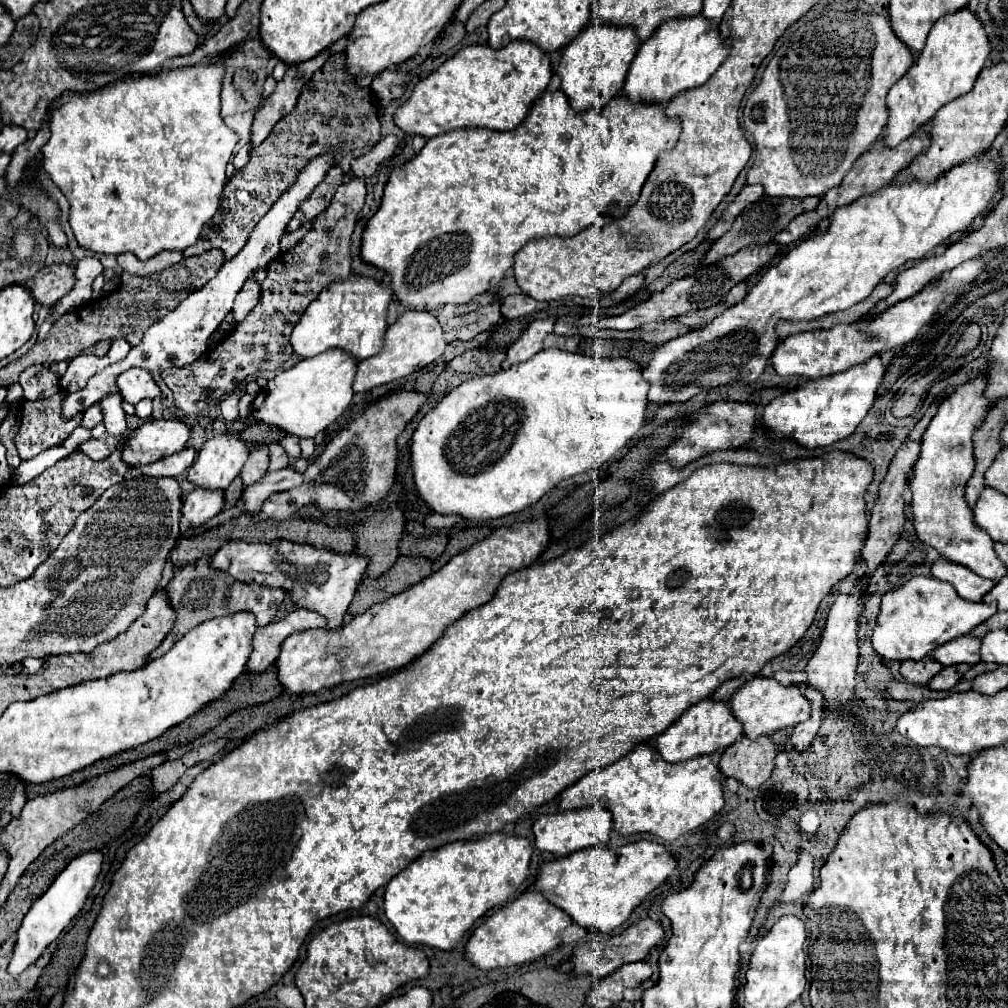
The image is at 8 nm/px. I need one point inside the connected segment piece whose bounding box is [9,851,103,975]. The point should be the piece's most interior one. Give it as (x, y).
(56, 908)

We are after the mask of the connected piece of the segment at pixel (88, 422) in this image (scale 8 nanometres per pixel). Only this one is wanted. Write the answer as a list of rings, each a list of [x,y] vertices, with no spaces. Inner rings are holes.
[[[93,405],[93,407],[89,407],[87,411],[85,411],[85,415],[83,415],[83,421],[81,421],[81,427],[85,427],[85,429],[93,429],[95,425],[99,425],[101,423],[101,407],[97,407],[97,405]]]

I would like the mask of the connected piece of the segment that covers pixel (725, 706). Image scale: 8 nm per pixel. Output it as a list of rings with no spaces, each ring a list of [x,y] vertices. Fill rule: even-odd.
[[[713,697],[703,699],[701,703],[695,703],[689,707],[669,729],[665,729],[657,737],[657,751],[661,757],[669,763],[687,761],[703,753],[713,753],[719,747],[729,747],[737,741],[737,737],[743,735],[741,723],[731,713],[731,707],[727,701],[715,701]]]

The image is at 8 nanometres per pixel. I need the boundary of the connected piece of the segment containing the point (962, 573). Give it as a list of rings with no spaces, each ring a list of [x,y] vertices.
[[[947,559],[935,561],[931,567],[931,575],[951,583],[955,591],[967,601],[981,601],[987,595],[987,591],[991,591],[995,585],[995,581],[979,577],[971,569]]]

